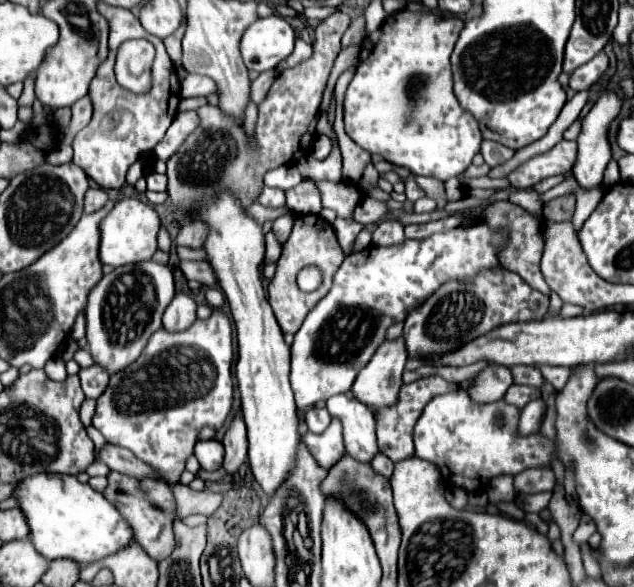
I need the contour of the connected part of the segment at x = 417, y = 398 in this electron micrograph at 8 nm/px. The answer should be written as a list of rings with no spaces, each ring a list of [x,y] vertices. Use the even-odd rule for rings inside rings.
[[[430,375],[417,379],[409,385],[403,385],[401,391],[399,391],[399,397],[397,397],[397,403],[391,405],[391,407],[379,407],[375,409],[375,419],[377,419],[377,443],[379,443],[379,451],[385,453],[391,461],[401,461],[401,459],[407,459],[407,457],[413,457],[415,455],[415,447],[413,447],[413,429],[415,429],[415,423],[417,419],[421,417],[421,411],[423,407],[435,397],[435,395],[441,395],[441,393],[449,393],[449,391],[455,391],[457,385],[455,383],[449,383],[445,381],[443,377],[437,377],[437,375]]]

